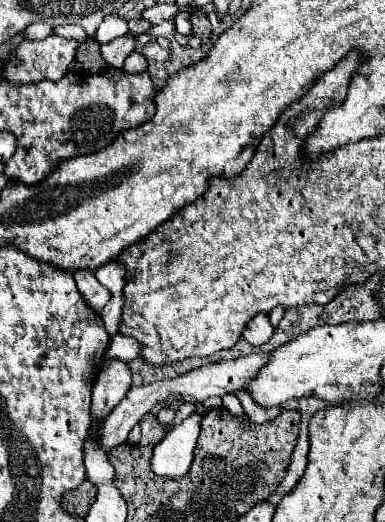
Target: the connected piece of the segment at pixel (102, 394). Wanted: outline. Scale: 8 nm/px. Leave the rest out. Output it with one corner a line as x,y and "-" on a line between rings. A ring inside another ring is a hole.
105,359
103,369
93,385
93,403
91,403
91,417
103,419
111,413
111,409
127,395
131,389
133,373
125,361
119,359

